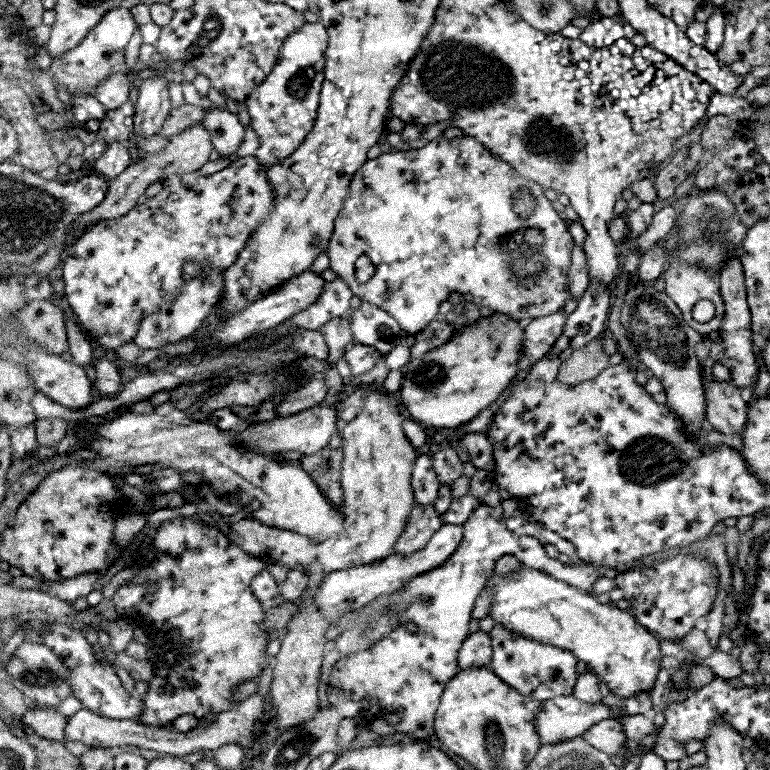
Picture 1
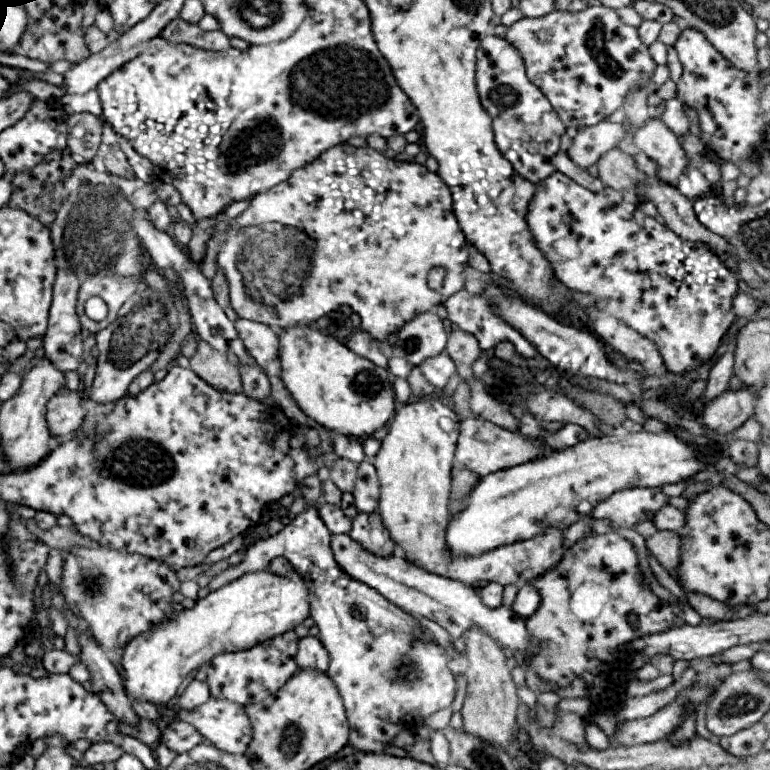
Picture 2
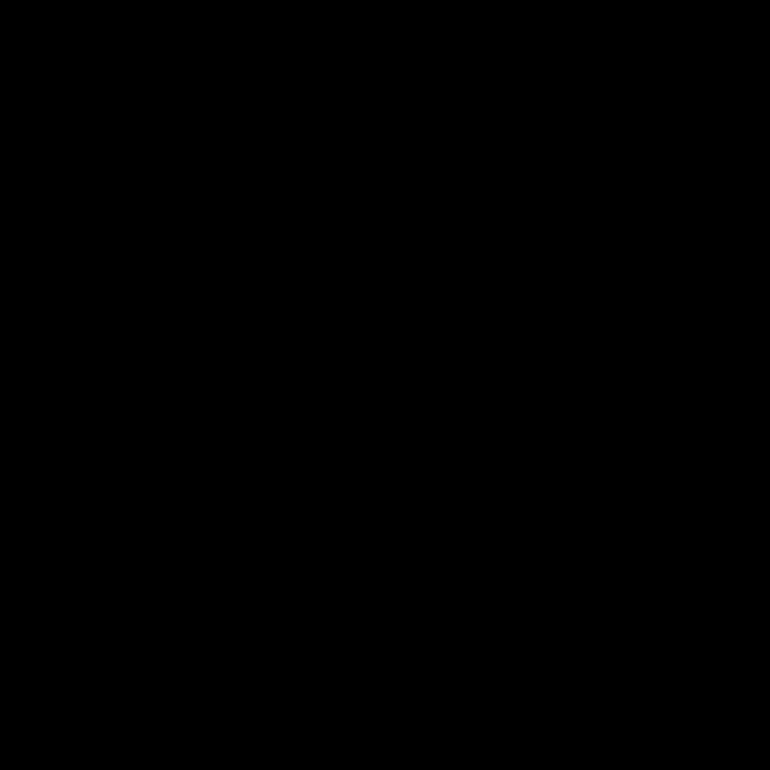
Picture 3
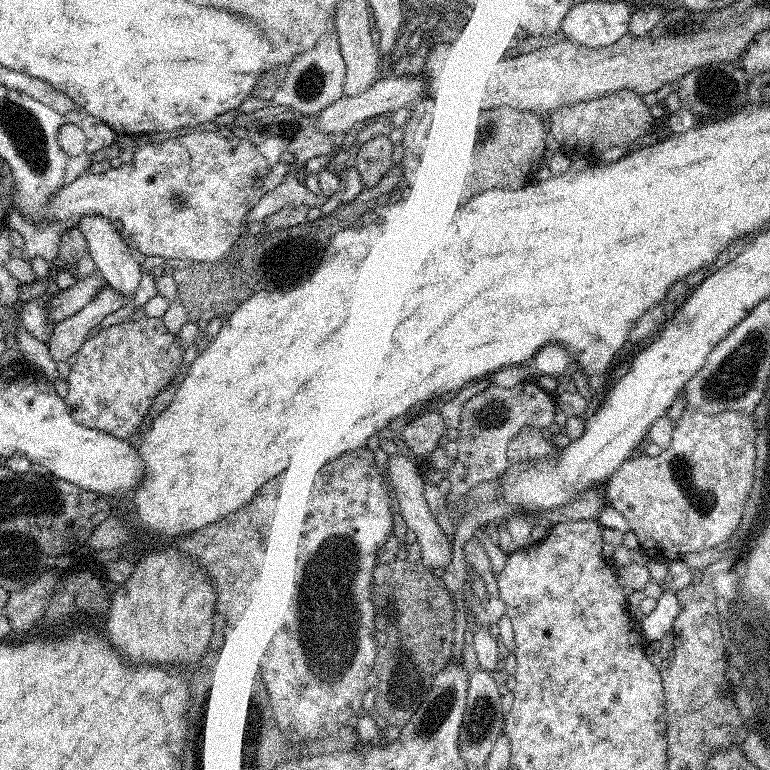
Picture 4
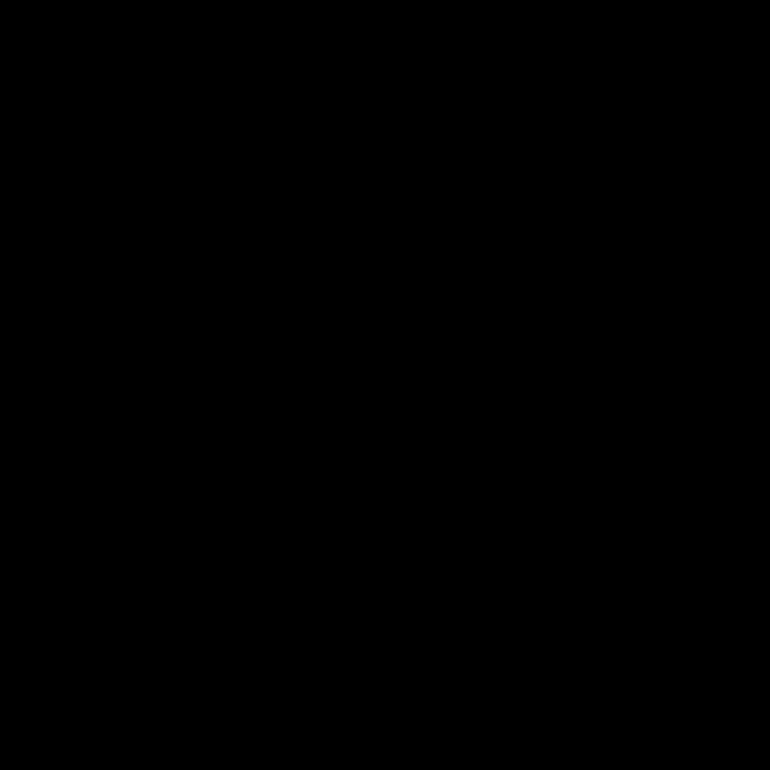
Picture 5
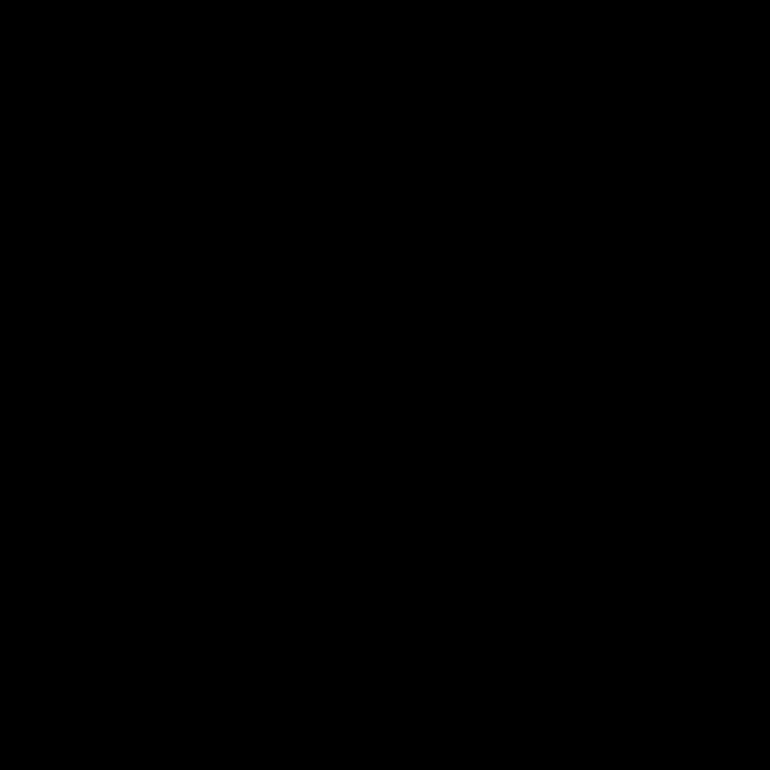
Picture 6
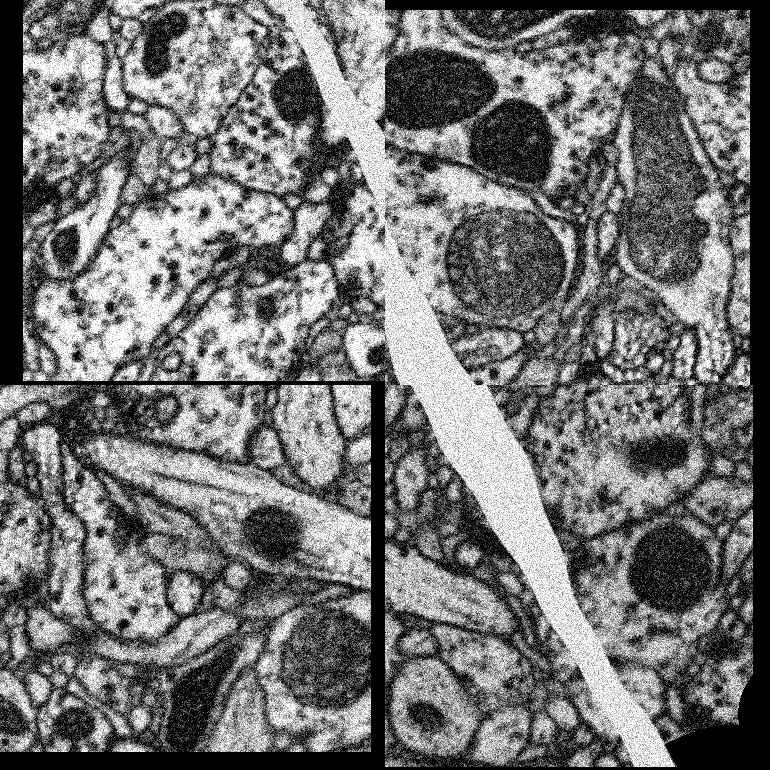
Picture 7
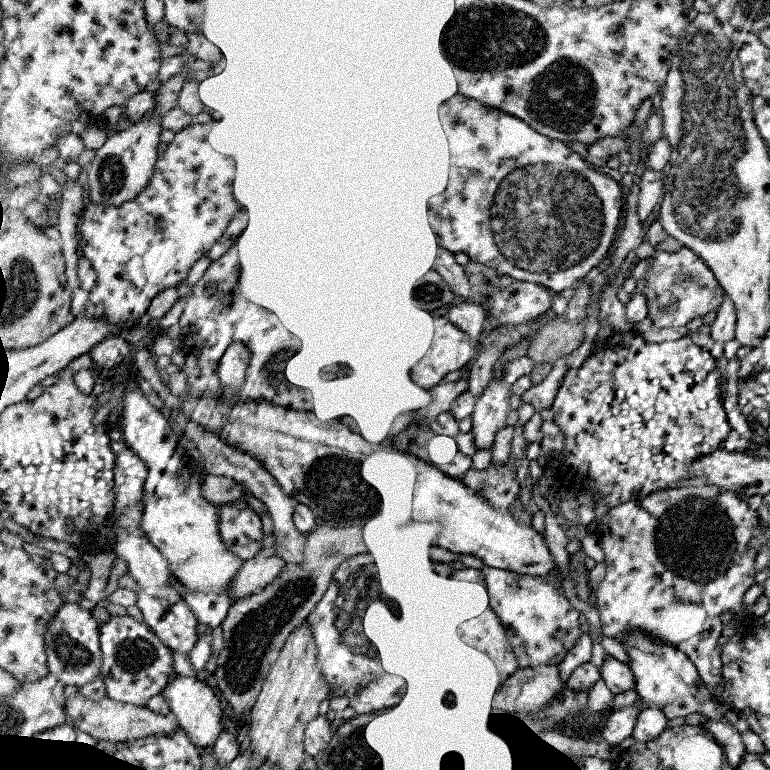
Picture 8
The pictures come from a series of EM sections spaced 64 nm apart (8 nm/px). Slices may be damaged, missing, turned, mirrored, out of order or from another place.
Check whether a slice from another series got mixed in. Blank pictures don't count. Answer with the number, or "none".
4

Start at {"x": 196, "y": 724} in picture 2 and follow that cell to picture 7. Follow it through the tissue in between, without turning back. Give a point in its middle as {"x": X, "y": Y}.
{"x": 500, "y": 740}

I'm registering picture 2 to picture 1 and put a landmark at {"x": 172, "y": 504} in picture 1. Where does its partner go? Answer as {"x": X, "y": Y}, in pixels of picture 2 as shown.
{"x": 618, "y": 523}

